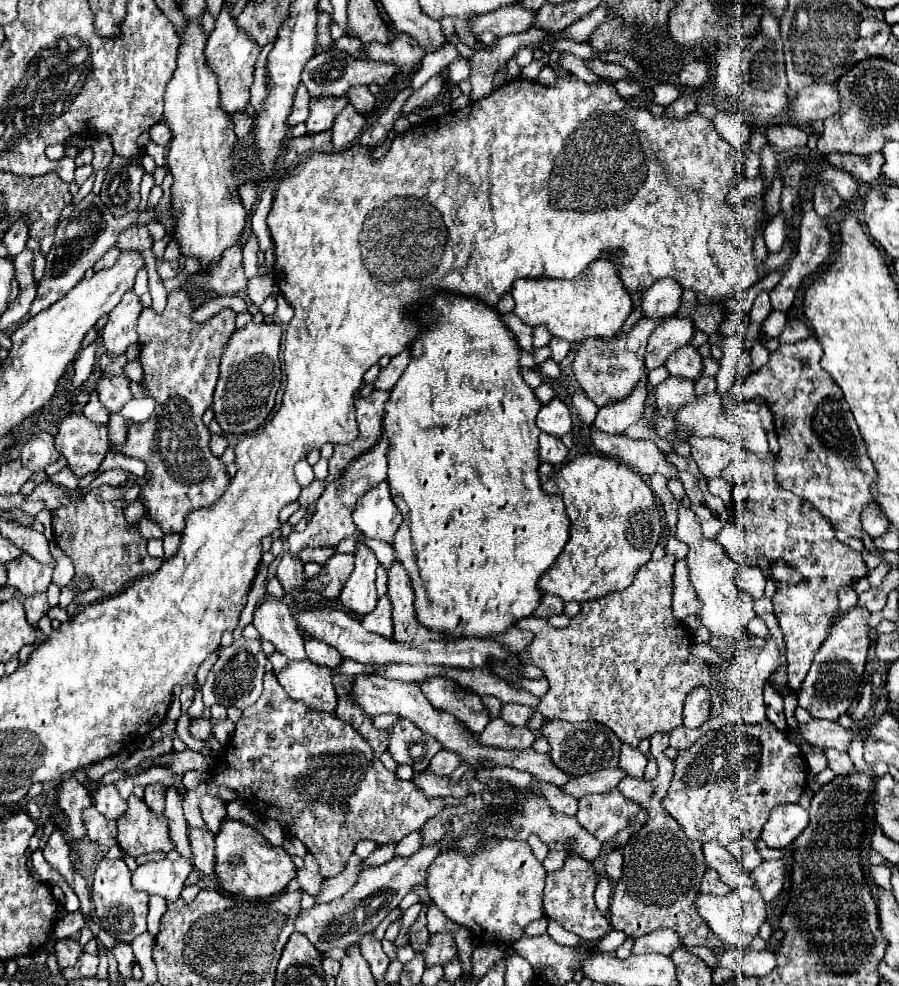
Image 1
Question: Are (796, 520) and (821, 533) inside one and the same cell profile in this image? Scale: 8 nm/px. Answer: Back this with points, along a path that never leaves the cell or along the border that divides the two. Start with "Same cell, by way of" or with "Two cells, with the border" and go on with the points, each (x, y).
Same cell, by way of (812, 516)

